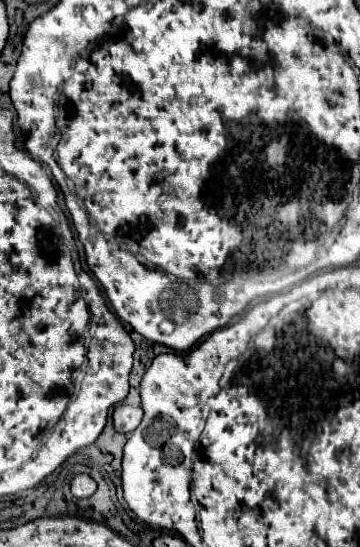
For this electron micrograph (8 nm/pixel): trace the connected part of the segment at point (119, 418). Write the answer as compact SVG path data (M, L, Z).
M117 405L113 411L113 425L119 433L131 433L139 427L143 419L143 409L141 407L133 407L133 405Z

